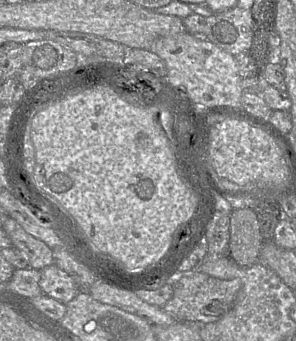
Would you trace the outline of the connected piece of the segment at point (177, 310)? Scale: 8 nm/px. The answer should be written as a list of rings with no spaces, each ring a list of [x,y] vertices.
[[[203,272],[184,276],[173,285],[172,298],[162,309],[176,322],[207,324],[221,319],[232,307],[242,286],[241,278],[222,280]]]

